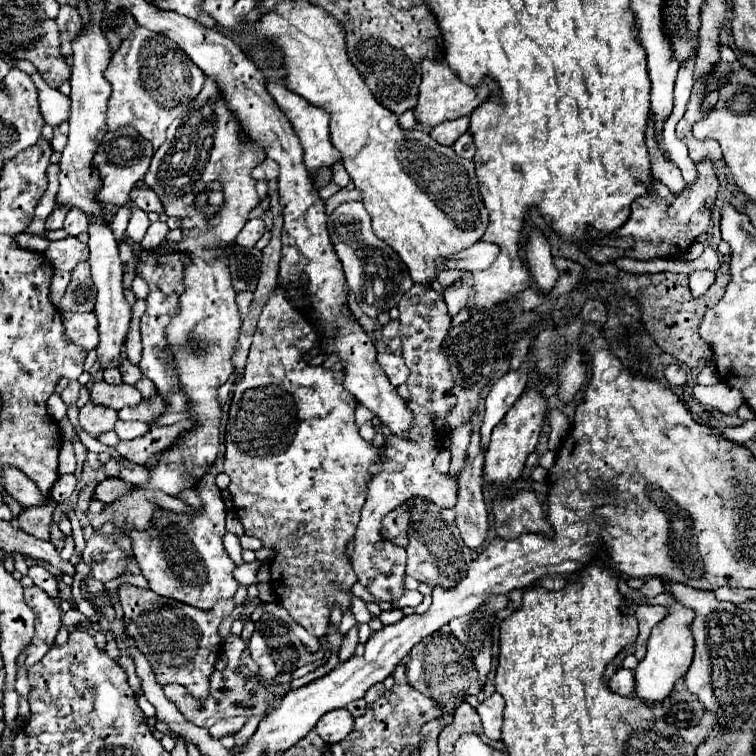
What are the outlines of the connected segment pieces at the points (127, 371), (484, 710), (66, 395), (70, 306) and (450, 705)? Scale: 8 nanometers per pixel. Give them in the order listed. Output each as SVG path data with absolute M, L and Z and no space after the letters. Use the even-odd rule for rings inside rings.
M123 359L123 361L119 361L117 369L121 371L121 375L123 375L123 381L125 381L127 385L135 385L135 383L137 383L137 381L143 377L141 369L139 369L137 365L133 365L129 359Z
M493 693L491 697L487 697L479 707L477 713L483 719L483 727L485 727L485 735L489 739L501 739L501 725L503 725L503 697L499 693Z
M71 381L69 387L61 393L61 399L63 399L63 403L65 403L67 407L71 407L71 405L77 403L77 399L79 399L79 389L81 389L81 385L79 385L77 381Z
M79 263L71 271L71 283L67 285L65 295L59 301L59 309L83 313L93 311L93 307L95 307L95 285L91 281L89 263Z
M433 633L411 649L407 663L407 679L417 691L435 699L443 707L443 713L453 713L459 703L463 703L465 695L477 695L481 691L479 675L471 659L467 657L465 647L453 635L445 633Z

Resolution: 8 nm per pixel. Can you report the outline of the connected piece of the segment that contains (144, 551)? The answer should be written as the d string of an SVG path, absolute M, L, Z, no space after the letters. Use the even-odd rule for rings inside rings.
M211 465L207 469L207 473L203 475L201 483L197 485L197 495L203 499L205 511L195 511L195 515L189 517L189 515L179 515L179 513L163 509L163 511L155 513L151 529L131 533L133 555L139 563L143 577L149 581L149 589L155 591L157 595L187 603L187 605L203 609L203 611L209 611L219 599L233 599L239 589L239 583L233 577L235 563L229 559L229 555L223 547L223 539L221 539L225 533L225 505L223 505L221 491L215 485L215 477L217 477L217 467Z

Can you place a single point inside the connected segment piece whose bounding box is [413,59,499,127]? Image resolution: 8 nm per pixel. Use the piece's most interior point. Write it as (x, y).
(442, 97)

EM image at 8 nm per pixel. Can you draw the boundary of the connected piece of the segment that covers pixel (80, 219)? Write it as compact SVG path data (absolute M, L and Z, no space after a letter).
M75 207L69 209L69 213L67 213L67 217L65 217L65 225L63 225L63 229L65 229L69 235L77 237L79 233L85 233L87 227L89 227L89 223L87 223L85 213L83 213L81 209L75 209Z

